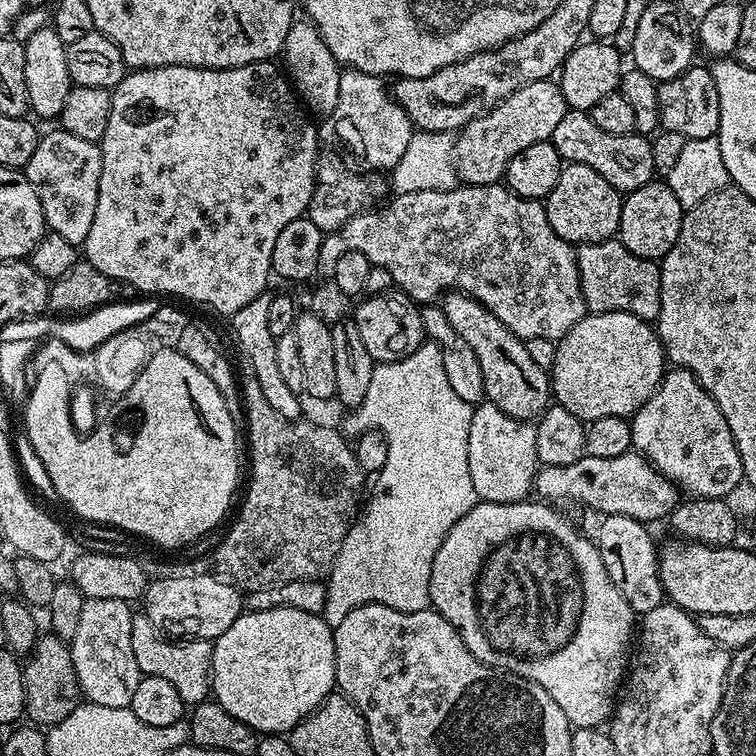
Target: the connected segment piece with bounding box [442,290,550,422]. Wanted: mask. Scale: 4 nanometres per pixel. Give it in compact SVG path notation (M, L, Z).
M449 291L443 297L442 307L450 326L454 326L454 331L474 350L478 366L482 366L486 400L510 418L535 421L550 404L550 376L545 369L544 372L540 369L543 368L541 361L530 358L524 341L465 292Z

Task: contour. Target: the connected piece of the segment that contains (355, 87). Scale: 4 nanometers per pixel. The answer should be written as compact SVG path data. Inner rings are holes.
M344 70L338 82L338 106L330 115L323 117L322 128L333 132L358 159L369 164L369 169L390 170L402 158L406 146L410 146L414 135L414 125L403 103L392 101L390 93L384 89L385 81L369 72Z

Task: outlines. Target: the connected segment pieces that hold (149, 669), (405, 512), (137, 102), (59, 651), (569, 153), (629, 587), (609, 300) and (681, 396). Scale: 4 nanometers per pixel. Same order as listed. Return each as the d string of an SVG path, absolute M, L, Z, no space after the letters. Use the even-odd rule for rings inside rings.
M136 614L133 615L130 626L130 643L134 645L134 659L138 662L141 673L173 684L174 690L182 694L185 705L195 706L209 699L212 691L213 641L161 638L148 616Z
M421 343L419 348L411 349L394 362L375 365L366 398L347 413L344 424L356 428L357 433L367 432L369 428L383 432L388 440L388 457L386 466L378 473L380 481L373 486L372 497L369 500L367 497L326 577L328 601L324 603L322 615L333 630L352 608L363 604L381 604L403 612L417 612L431 605L430 570L434 554L438 554L438 546L442 546L454 522L478 500L467 466L467 434L472 410L473 405L462 402L450 382L446 382L446 370L442 370L442 354L437 344Z
M263 60L257 64L247 64L237 68L162 66L161 68L137 68L124 75L122 82L118 82L118 86L111 89L110 122L106 122L104 137L98 141L100 153L102 154L102 182L98 182L98 210L94 210L94 223L90 226L90 234L86 234L86 242L82 245L82 256L87 264L94 266L94 270L102 270L102 274L106 274L110 278L121 280L130 286L134 286L137 293L156 294L152 292L165 292L168 296L181 296L182 299L193 300L196 304L209 304L214 311L221 312L224 318L232 317L238 310L242 310L242 306L246 306L246 302L254 302L254 298L258 298L263 294L269 287L268 276L271 277L273 275L272 255L274 254L274 242L278 239L278 234L282 234L284 227L290 226L290 222L301 219L309 211L311 198L315 192L318 165L318 155L316 156L316 128L307 120L309 117L306 115L293 85L285 79L281 69L279 67L276 69L274 65L275 63Z
M55 634L41 635L32 651L23 661L24 689L26 702L24 711L27 719L36 726L51 726L62 722L66 714L70 714L81 703L80 687L74 674L72 649L65 641Z
M575 110L565 112L562 122L554 126L551 142L554 150L558 150L561 161L590 166L590 170L598 170L598 174L602 174L602 178L606 178L606 182L610 182L610 186L614 186L621 194L633 192L653 183L657 175L652 142L647 135L606 134L606 130L602 130L588 112Z
M626 514L604 516L601 521L600 529L594 535L594 543L600 552L602 566L606 566L606 574L610 574L610 582L618 586L618 594L626 598L636 614L649 612L654 610L654 606L665 603L658 544L652 541L652 536L648 533L649 525Z
M619 239L603 240L600 244L582 244L576 248L578 278L582 298L589 313L625 312L652 322L660 313L660 266L655 260L630 254Z
M675 366L669 367L665 371L664 377L660 379L659 386L654 390L654 394L650 394L650 398L630 417L632 425L632 448L639 455L648 460L655 466L656 469L668 477L669 480L675 482L689 497L703 498L706 500L718 500L721 498L731 497L731 492L735 490L744 480L744 467L742 466L742 458L738 454L738 446L734 442L734 438L730 434L730 426L726 426L726 418L722 418L722 410L718 410L718 406L714 402L714 398L710 398L710 394L698 382L698 378L690 370L678 368Z

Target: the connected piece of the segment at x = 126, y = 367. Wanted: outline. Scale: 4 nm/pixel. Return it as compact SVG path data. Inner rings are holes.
M161 305L149 319L136 323L124 331L119 331L113 338L107 339L89 352L74 351L61 340L47 339L40 351L37 351L34 360L35 374L48 372L50 366L55 366L62 372L65 383L69 385L88 385L118 398L133 385L134 378L141 370L153 352L158 348L173 348L182 332L190 326L190 320L180 310L172 306ZM37 359L37 360L36 360Z

